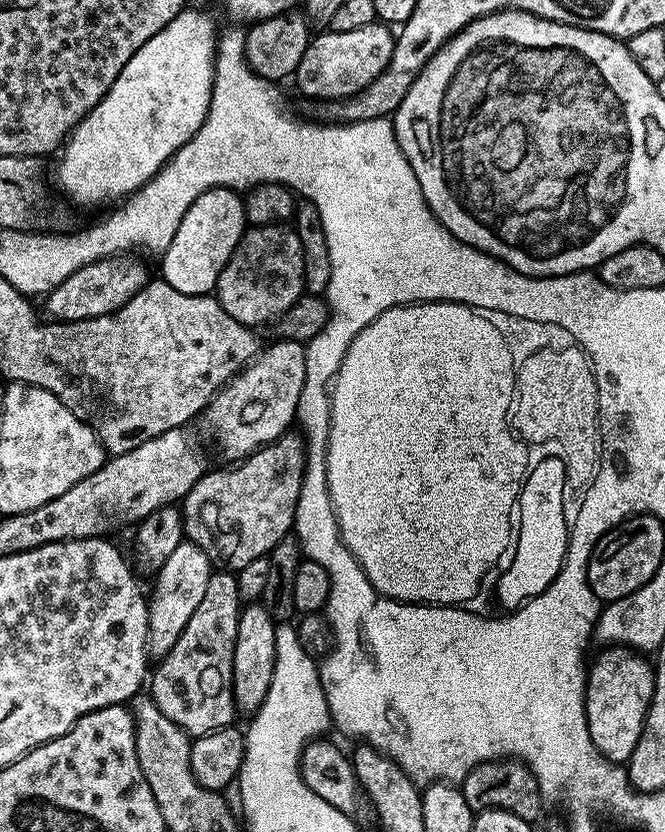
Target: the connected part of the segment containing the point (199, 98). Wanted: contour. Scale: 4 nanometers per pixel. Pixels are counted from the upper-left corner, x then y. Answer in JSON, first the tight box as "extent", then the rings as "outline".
{"extent":[56,6,218,204],"outline":[[[192,6],[185,7],[183,12],[179,12],[169,24],[162,30],[158,30],[158,34],[154,34],[142,46],[142,50],[138,50],[138,54],[134,54],[134,58],[130,58],[130,62],[126,62],[126,66],[122,66],[122,74],[118,74],[118,78],[114,82],[114,86],[110,86],[110,90],[102,98],[102,102],[98,102],[98,106],[94,106],[94,110],[90,110],[90,114],[86,114],[86,118],[82,118],[82,122],[76,124],[68,139],[64,141],[59,149],[58,157],[60,161],[56,164],[56,184],[73,200],[76,204],[108,204],[123,201],[125,198],[137,192],[147,180],[152,179],[161,168],[167,164],[168,159],[177,152],[186,142],[190,142],[190,138],[194,138],[194,134],[198,134],[198,130],[202,126],[202,122],[208,113],[210,106],[210,98],[212,97],[212,83],[214,82],[214,74],[216,73],[216,45],[218,43],[218,35],[216,36],[216,24],[204,12],[195,12]]]}

